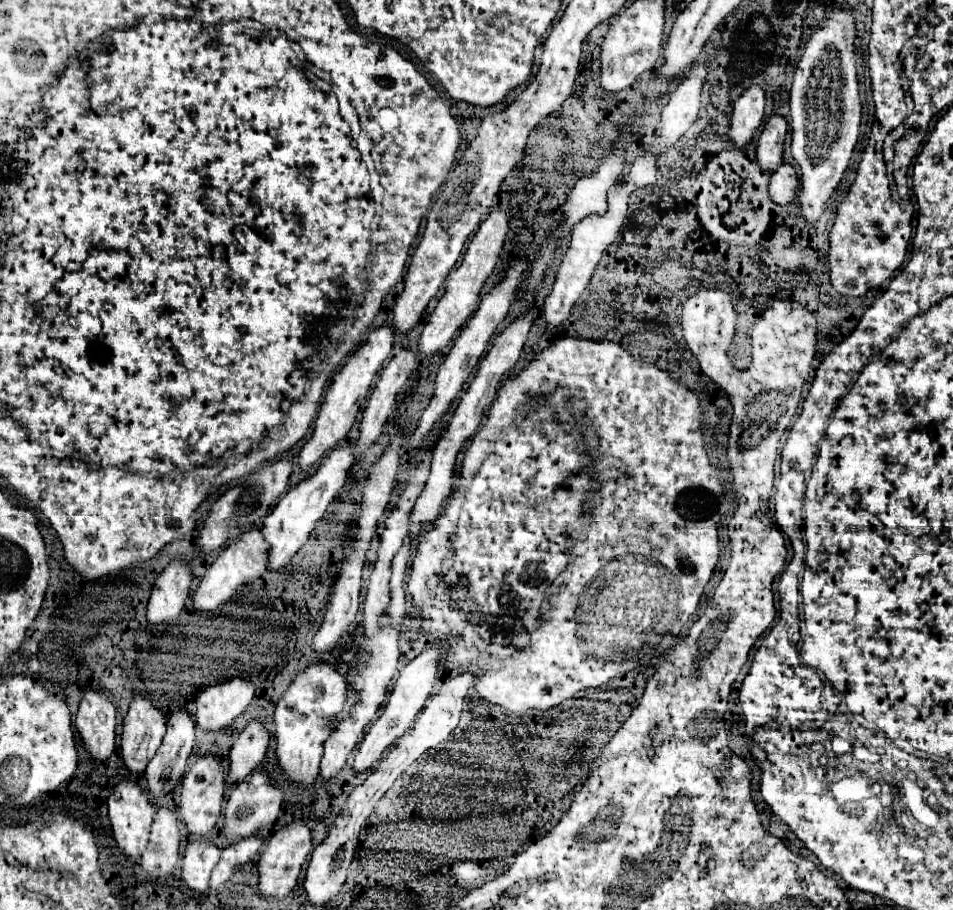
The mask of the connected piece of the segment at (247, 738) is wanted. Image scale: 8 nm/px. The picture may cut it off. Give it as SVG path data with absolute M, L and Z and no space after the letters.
M258 720L250 722L230 748L228 754L230 780L238 784L248 774L252 774L256 766L260 766L260 762L264 760L266 748L268 748L268 730Z

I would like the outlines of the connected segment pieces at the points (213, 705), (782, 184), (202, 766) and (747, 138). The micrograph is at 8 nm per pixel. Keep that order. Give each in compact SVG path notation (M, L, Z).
M232 678L208 686L196 698L196 722L202 732L228 728L254 698L254 684L246 678Z
M780 164L778 170L770 174L770 198L776 204L790 204L798 190L798 174L790 164Z
M214 756L200 758L182 778L178 808L180 808L180 820L186 826L186 830L196 836L206 836L218 822L222 810L222 798L224 798L224 772L220 760Z
M750 86L734 104L730 138L736 146L744 146L754 140L756 130L764 120L764 90L760 86Z

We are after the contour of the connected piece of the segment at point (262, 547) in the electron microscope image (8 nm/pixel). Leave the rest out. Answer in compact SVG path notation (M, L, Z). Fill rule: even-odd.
M254 528L254 530L246 532L246 536L242 536L238 542L230 544L224 552L220 552L220 556L206 570L206 574L200 580L196 592L192 594L192 606L194 608L204 608L206 612L216 612L232 600L232 596L236 594L236 590L242 584L260 578L264 574L264 570L266 570L266 540L262 540L260 530Z

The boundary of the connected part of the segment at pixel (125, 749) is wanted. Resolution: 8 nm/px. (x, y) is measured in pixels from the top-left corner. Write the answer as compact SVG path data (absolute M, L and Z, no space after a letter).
M134 696L124 720L120 740L122 758L130 774L134 776L144 774L146 764L156 756L162 744L164 732L166 732L164 714L158 708L154 708L146 698Z

